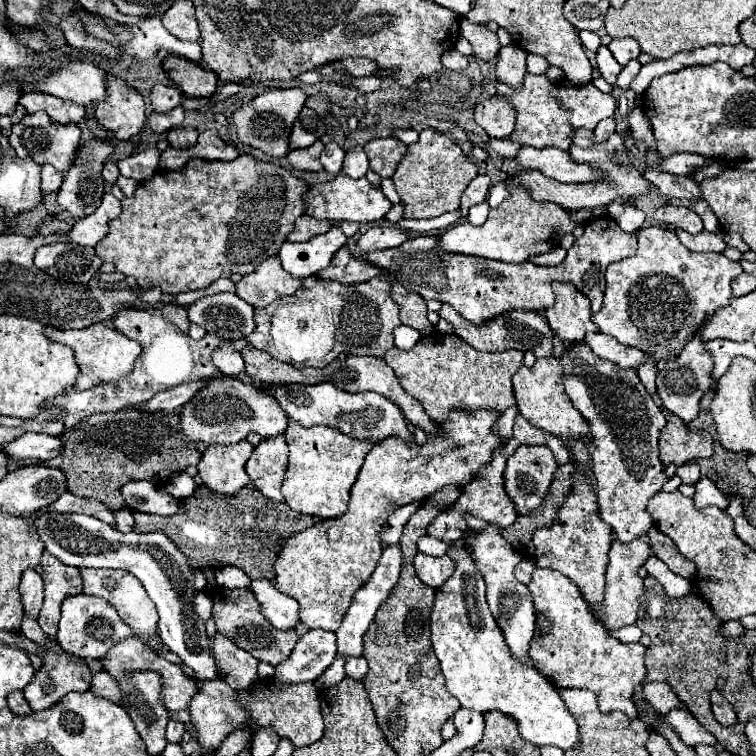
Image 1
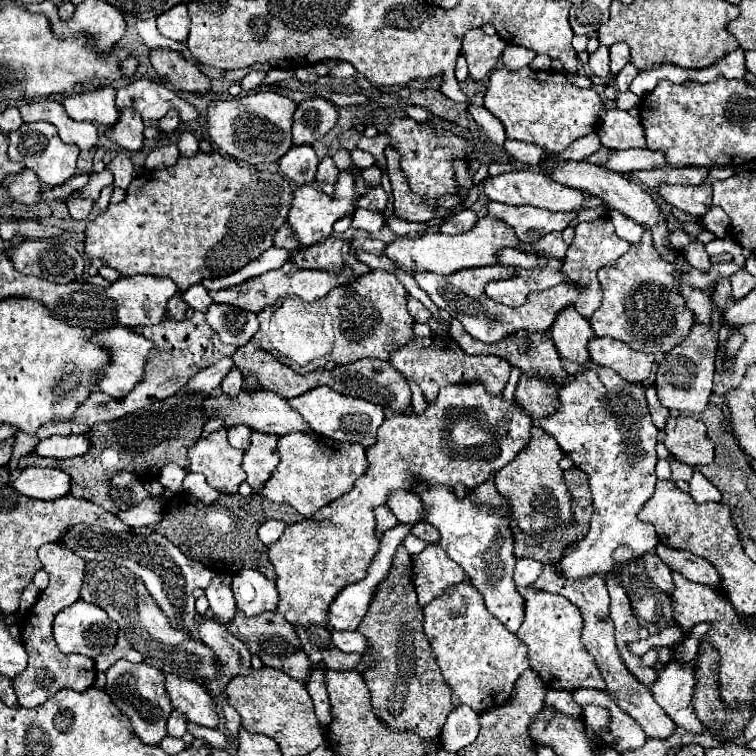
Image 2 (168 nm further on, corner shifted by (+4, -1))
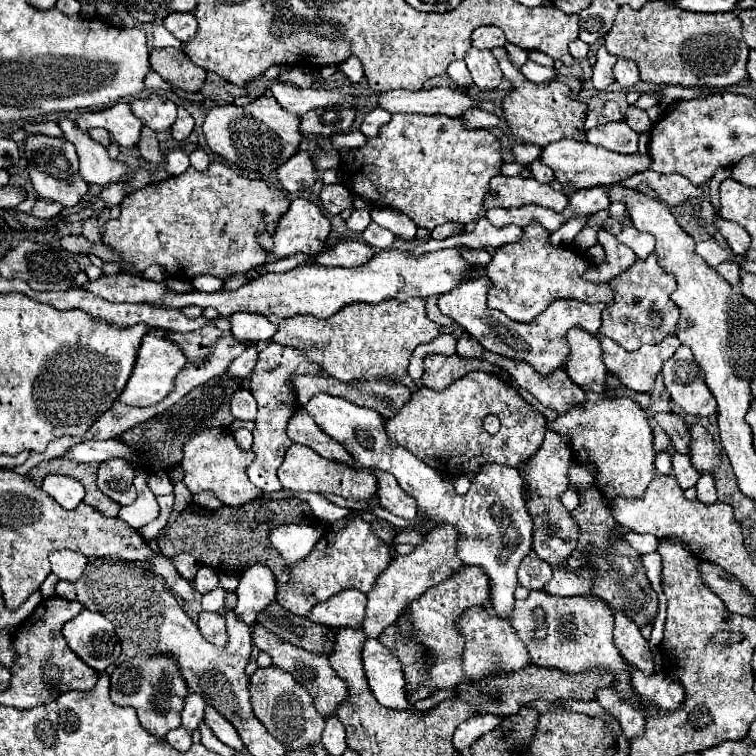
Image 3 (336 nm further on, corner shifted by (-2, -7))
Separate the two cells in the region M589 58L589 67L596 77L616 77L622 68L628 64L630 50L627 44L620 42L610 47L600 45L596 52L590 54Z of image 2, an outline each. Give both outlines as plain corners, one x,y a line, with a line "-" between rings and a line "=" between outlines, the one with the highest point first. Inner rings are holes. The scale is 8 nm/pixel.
615,43
614,45
609,47
609,64
610,71
613,77
621,72
622,68
628,64
630,59
630,50
627,44
623,43
=
600,45
596,52
590,54
589,58
589,67
596,77
612,77
609,64
609,47

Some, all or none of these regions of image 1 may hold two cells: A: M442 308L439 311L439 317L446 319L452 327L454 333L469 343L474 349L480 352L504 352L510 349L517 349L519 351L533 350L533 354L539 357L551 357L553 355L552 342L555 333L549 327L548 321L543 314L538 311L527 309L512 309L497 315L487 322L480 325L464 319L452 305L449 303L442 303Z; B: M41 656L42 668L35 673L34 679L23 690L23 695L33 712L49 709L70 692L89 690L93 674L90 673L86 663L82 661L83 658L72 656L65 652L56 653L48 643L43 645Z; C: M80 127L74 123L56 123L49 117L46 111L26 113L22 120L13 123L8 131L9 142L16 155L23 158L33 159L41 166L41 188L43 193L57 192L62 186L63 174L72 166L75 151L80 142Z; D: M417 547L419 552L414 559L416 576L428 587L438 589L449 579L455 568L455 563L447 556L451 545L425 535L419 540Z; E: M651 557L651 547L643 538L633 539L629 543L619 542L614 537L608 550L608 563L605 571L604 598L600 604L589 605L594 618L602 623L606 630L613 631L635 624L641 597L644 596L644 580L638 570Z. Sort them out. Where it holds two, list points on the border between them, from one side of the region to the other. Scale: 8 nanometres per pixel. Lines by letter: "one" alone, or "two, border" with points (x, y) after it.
A: one
B: one
C: two, border (40, 165), (49, 163), (62, 174)
D: two, border (419, 552), (421, 551), (432, 556), (446, 555)
E: one

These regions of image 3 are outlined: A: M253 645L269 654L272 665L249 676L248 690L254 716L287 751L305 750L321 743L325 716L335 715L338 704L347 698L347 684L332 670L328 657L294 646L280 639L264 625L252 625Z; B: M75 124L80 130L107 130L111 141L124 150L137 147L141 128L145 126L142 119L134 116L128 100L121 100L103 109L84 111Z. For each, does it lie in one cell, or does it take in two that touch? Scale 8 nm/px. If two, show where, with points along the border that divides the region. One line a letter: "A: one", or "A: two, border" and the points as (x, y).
A: two, border (273, 665), (287, 671), (309, 693), (315, 709), (324, 717)
B: one

